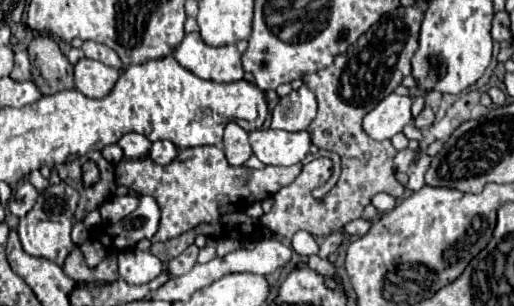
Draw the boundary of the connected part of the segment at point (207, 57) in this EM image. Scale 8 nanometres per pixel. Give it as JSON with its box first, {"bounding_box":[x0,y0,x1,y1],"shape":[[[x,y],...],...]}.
{"bounding_box":[174,32,244,82],"shape":[[[192,32],[192,34],[186,34],[184,36],[184,40],[174,50],[174,58],[186,70],[190,70],[192,74],[196,74],[202,80],[212,80],[212,82],[238,82],[238,80],[244,78],[244,68],[242,68],[242,62],[240,62],[240,52],[236,50],[236,46],[234,44],[220,46],[220,48],[208,46],[208,44],[202,42],[202,38],[200,38],[198,32]]]}

